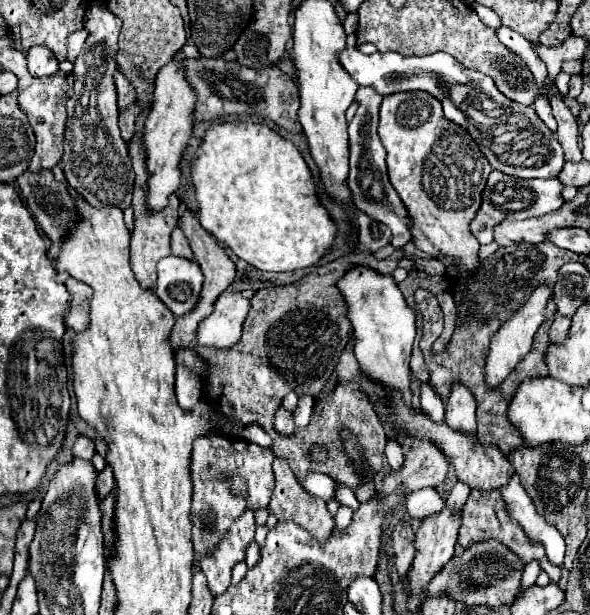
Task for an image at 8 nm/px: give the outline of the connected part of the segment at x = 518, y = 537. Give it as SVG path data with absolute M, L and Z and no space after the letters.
M472 490L470 498L462 510L462 526L460 526L460 534L458 534L458 544L464 548L470 548L470 544L474 542L484 542L484 540L500 540L504 546L508 546L512 552L516 552L516 556L520 556L524 560L524 564L536 560L540 564L540 568L550 576L552 582L560 580L560 568L550 564L544 558L544 550L530 544L530 540L524 536L524 530L520 528L520 524L516 524L506 510L506 504L500 496L500 492L492 490L492 492L482 492L482 490Z

